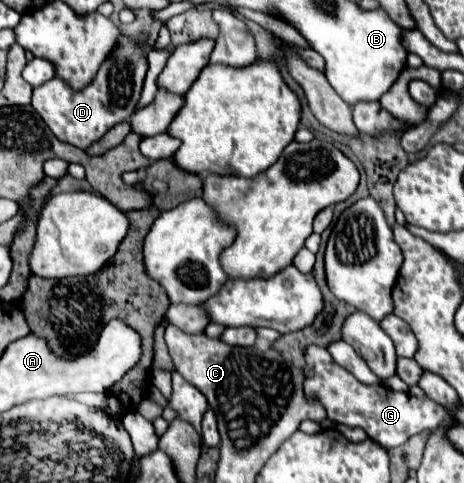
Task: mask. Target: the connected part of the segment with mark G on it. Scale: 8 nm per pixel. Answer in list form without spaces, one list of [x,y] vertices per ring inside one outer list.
[[[309,346],[305,352],[305,394],[309,398],[317,398],[325,406],[331,422],[361,428],[371,440],[379,442],[387,450],[405,444],[411,436],[423,430],[439,428],[447,416],[445,408],[429,398],[393,392],[383,384],[361,384],[345,368],[341,368],[325,348],[319,346]]]

